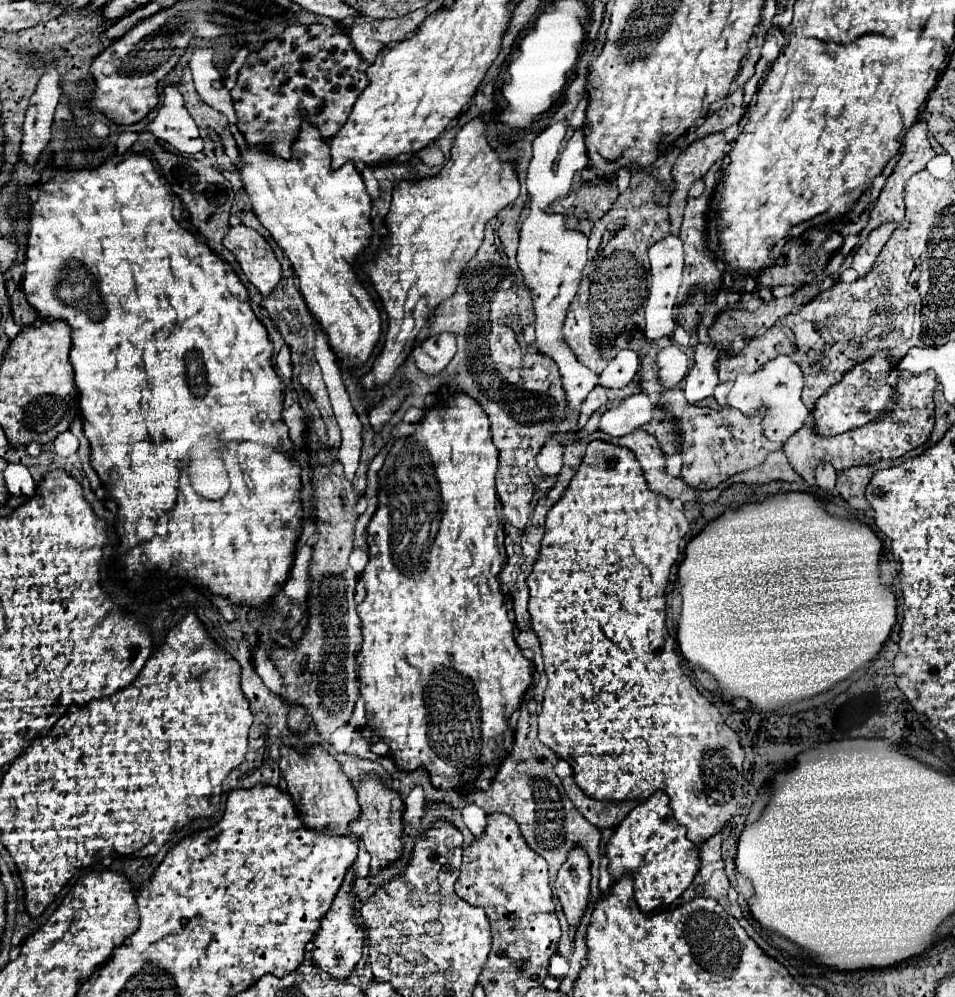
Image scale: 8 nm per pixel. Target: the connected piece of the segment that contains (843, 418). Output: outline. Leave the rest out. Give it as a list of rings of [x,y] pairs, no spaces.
[[[877,352],[873,360],[857,364],[839,384],[829,388],[829,392],[817,400],[817,406],[813,410],[815,434],[837,436],[851,428],[861,428],[863,424],[875,420],[879,412],[893,408],[893,398],[895,398],[893,376],[891,376],[893,370],[895,366],[887,360],[887,352]]]

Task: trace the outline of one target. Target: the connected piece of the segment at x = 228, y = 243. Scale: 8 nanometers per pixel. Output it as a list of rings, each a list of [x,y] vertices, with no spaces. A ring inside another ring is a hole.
[[[243,224],[233,226],[223,238],[223,246],[229,248],[247,280],[261,294],[269,294],[281,280],[281,266],[269,242],[257,230]]]

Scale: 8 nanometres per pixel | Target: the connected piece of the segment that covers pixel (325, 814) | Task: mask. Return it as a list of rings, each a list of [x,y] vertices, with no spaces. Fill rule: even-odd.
[[[281,748],[281,774],[287,782],[287,792],[295,802],[295,808],[303,824],[311,830],[329,828],[337,836],[349,836],[349,824],[359,818],[359,802],[353,784],[341,772],[339,762],[323,748],[313,748],[307,756],[297,754],[293,748]]]

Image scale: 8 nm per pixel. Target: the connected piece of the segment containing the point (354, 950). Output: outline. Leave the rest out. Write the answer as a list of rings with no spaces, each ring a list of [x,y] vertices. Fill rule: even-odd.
[[[353,870],[347,872],[343,888],[337,892],[337,896],[335,896],[335,900],[331,904],[331,910],[321,920],[321,930],[315,936],[315,940],[313,940],[313,944],[315,944],[315,950],[313,950],[313,962],[315,962],[315,966],[323,968],[323,972],[335,976],[337,980],[347,978],[351,974],[351,970],[355,968],[355,964],[363,956],[361,950],[363,950],[363,942],[365,942],[365,930],[363,930],[361,922],[357,920],[353,898],[349,896],[351,884],[353,884]]]

